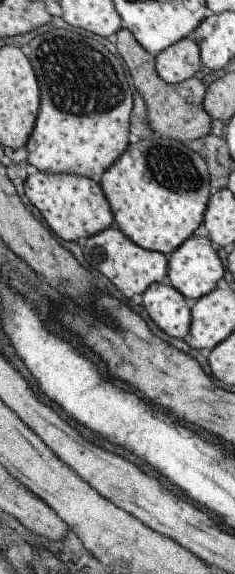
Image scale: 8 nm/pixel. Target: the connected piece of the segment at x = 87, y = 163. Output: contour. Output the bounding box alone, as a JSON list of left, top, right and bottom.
[26,28,133,183]

